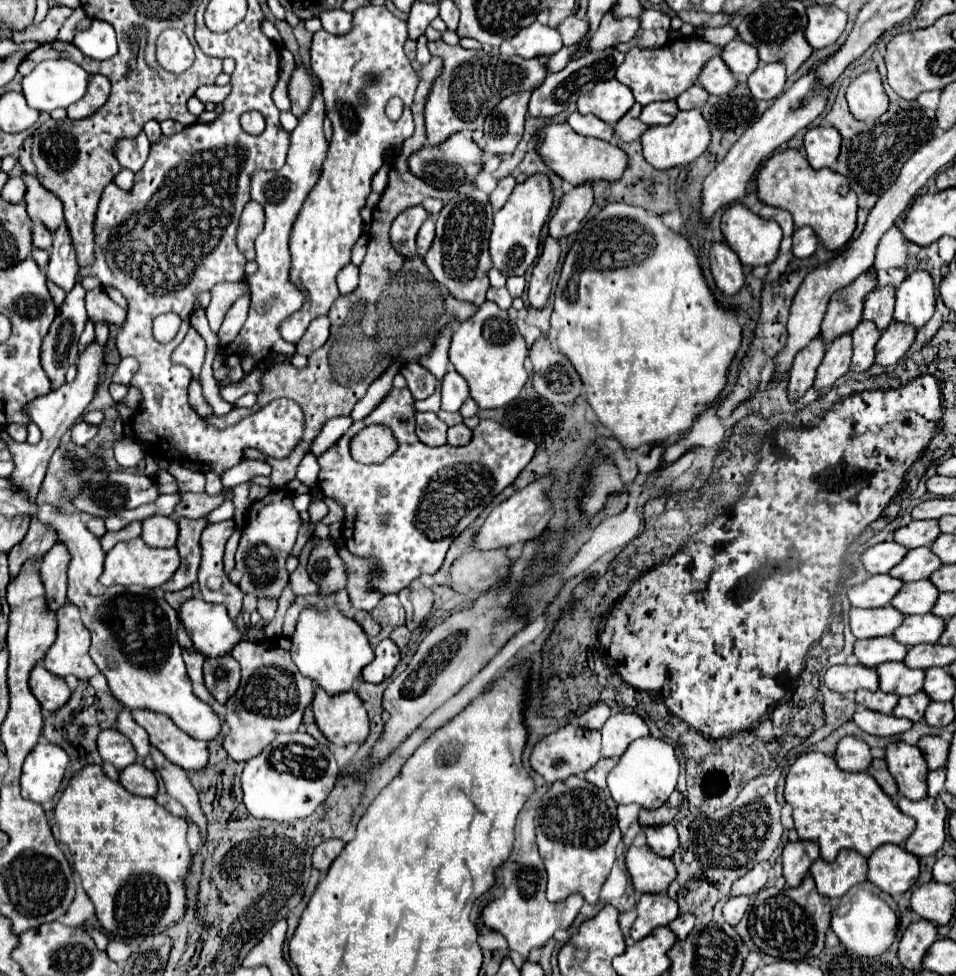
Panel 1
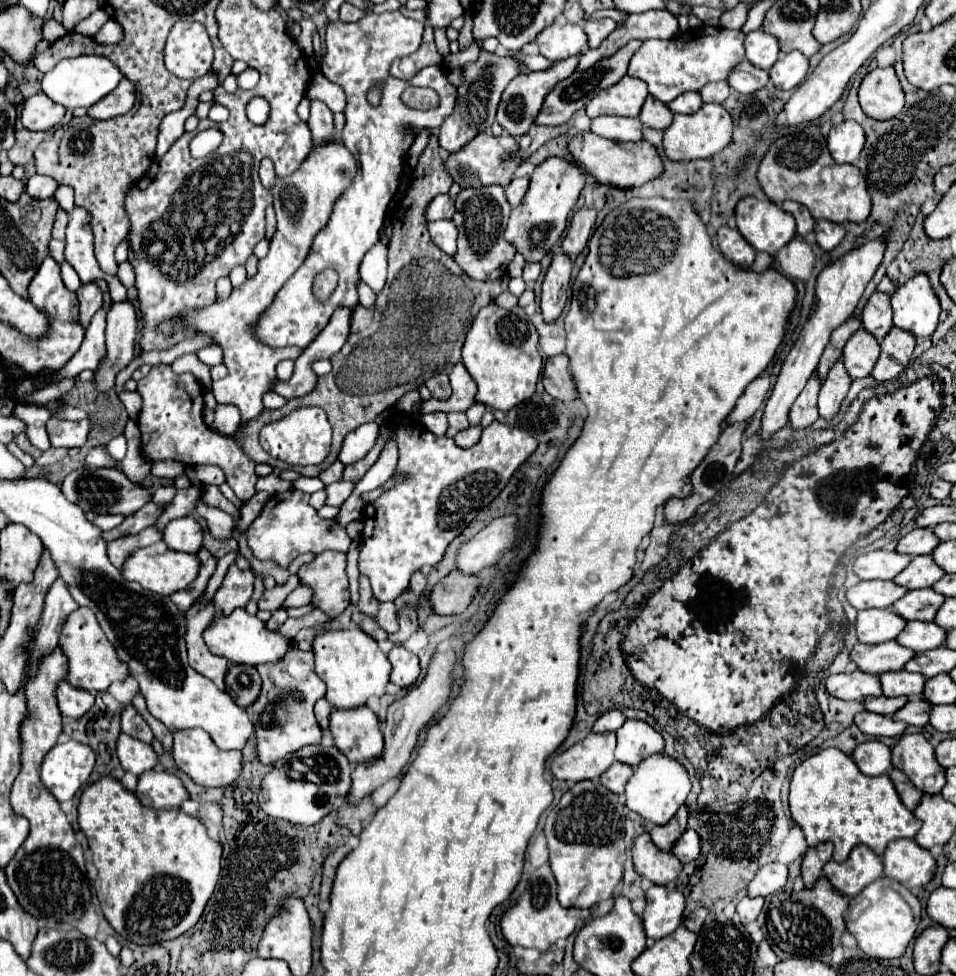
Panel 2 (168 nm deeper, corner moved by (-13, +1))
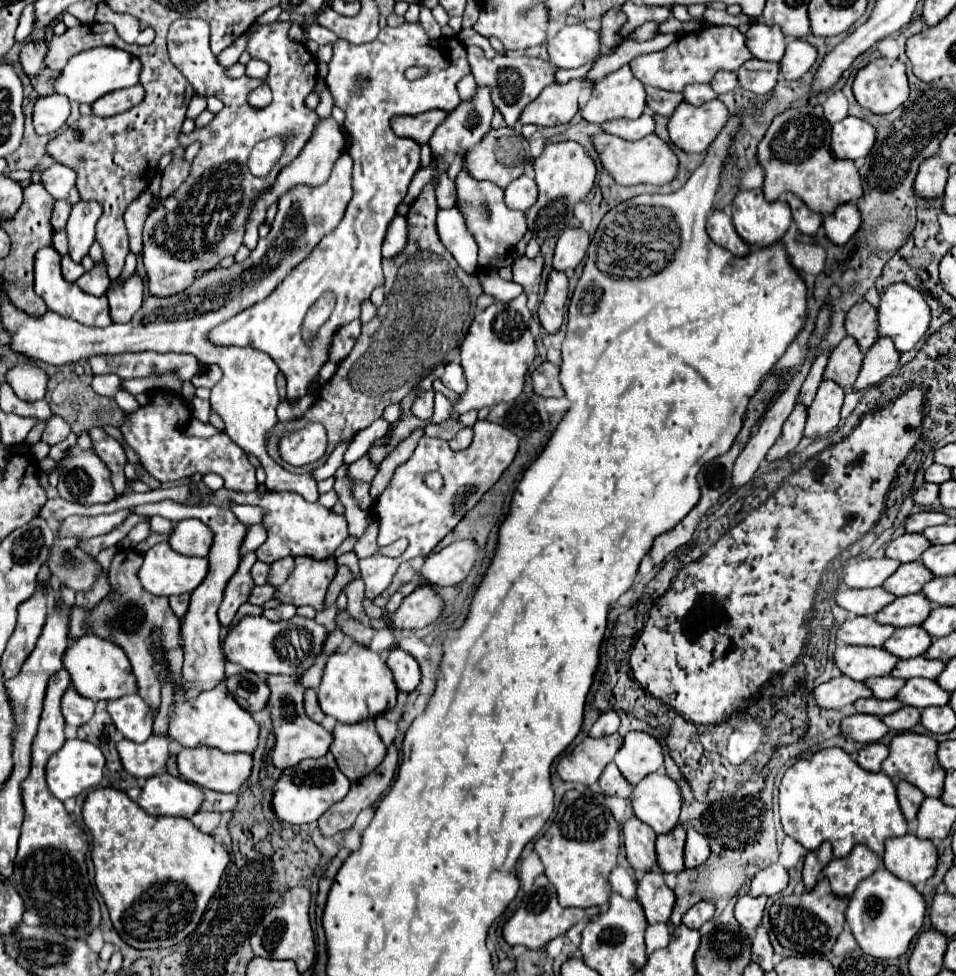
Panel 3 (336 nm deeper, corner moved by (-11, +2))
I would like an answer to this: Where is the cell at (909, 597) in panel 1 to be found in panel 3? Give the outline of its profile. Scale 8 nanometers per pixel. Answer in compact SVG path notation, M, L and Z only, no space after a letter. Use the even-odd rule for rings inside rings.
M905 595L897 597L893 603L889 603L885 609L881 609L875 619L879 623L889 623L893 627L907 627L907 625L921 625L933 609L933 603L923 595Z

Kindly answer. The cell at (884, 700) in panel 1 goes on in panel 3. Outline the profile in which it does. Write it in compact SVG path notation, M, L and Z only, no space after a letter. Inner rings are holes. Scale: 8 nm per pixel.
M869 697L869 699L859 699L855 701L855 711L857 713L869 713L869 715L889 715L895 713L903 703L897 699L877 699L877 697Z

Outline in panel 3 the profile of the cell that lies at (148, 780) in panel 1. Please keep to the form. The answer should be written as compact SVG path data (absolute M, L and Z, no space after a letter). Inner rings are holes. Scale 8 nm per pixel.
M159 773L147 779L137 799L139 807L149 815L191 817L203 801L203 791L195 783Z

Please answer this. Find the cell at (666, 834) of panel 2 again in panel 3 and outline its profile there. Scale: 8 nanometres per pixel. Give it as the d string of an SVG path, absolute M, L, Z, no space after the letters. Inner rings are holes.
M677 825L671 833L657 835L657 861L663 873L681 871L683 869L683 845L685 845L685 829Z

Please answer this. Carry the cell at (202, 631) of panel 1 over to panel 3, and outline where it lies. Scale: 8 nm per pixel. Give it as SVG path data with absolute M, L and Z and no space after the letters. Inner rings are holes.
M245 615L225 633L223 651L227 653L229 661L257 675L303 675L313 665L315 655L321 651L325 635L327 629L311 619L293 617L289 621L273 623L263 615Z

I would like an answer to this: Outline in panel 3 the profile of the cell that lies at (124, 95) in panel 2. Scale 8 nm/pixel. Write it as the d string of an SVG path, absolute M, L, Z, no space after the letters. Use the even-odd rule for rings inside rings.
M135 85L131 89L119 89L111 93L107 93L107 97L101 97L99 101L95 101L93 107L93 115L97 117L111 117L111 115L119 115L127 109L131 109L133 105L143 101L143 87Z

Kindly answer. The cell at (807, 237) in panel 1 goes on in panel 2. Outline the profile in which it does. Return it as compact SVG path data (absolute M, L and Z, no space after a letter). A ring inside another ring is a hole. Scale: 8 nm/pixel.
M819 220L815 226L815 236L817 236L817 244L829 252L835 246L839 246L839 242L845 238L845 226L829 220Z

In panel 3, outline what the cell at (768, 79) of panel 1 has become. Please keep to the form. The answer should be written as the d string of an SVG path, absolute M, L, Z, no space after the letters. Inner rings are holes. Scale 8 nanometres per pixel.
M789 41L785 55L779 63L781 77L789 79L789 81L799 79L801 75L805 75L811 69L815 59L817 59L817 51L807 41Z

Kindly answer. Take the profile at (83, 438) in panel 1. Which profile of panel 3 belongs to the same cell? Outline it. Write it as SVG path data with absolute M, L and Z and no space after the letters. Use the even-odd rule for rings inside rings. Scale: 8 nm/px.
M53 415L51 419L45 421L45 431L43 431L43 441L49 445L57 445L61 443L67 435L71 433L71 425L67 421L63 421L63 417Z

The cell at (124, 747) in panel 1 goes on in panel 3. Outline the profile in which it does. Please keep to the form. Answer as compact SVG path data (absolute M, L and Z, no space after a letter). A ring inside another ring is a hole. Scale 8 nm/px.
M151 735L145 743L135 743L129 739L117 741L117 751L125 771L141 779L155 775L169 759L169 741L169 737L155 735Z

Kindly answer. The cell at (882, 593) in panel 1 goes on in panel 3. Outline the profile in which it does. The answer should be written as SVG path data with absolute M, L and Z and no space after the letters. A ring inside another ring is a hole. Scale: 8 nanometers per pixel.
M883 587L871 589L845 589L835 595L837 605L847 609L853 615L875 615L885 605L895 601L895 595L887 593Z

